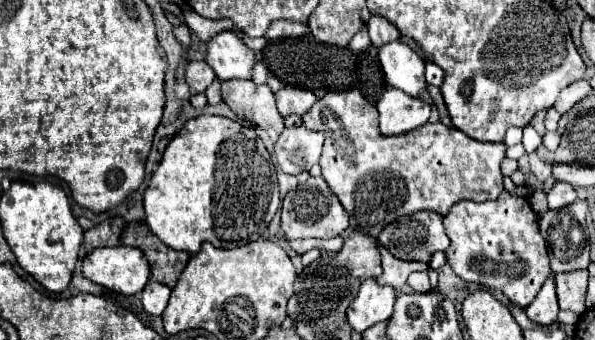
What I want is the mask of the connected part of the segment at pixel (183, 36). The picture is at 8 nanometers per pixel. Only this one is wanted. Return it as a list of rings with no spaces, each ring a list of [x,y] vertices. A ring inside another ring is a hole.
[[[176,26],[174,28],[174,36],[176,36],[176,40],[180,40],[180,44],[182,44],[182,48],[188,52],[190,50],[190,30],[188,30],[188,26]]]

